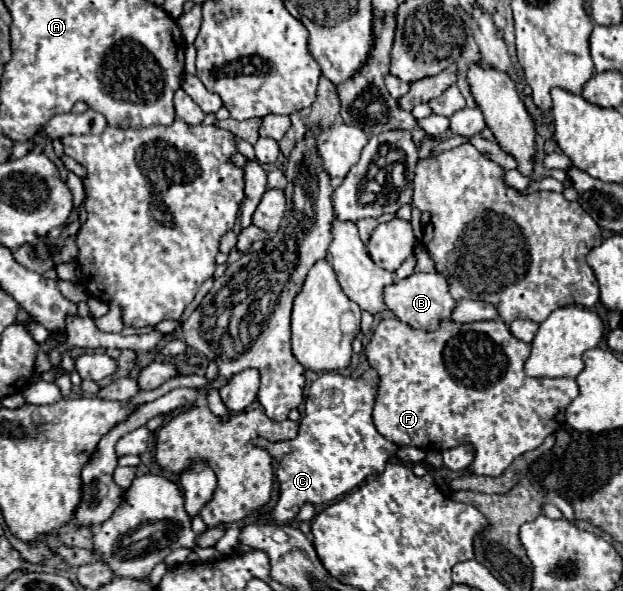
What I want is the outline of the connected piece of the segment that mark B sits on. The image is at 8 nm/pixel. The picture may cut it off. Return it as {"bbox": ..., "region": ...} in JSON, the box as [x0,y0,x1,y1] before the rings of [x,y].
{"bbox":[384,273,456,331],"region":[[[418,273],[384,287],[384,303],[402,323],[420,331],[436,331],[456,309],[456,299],[450,295],[450,285],[440,273]]]}

